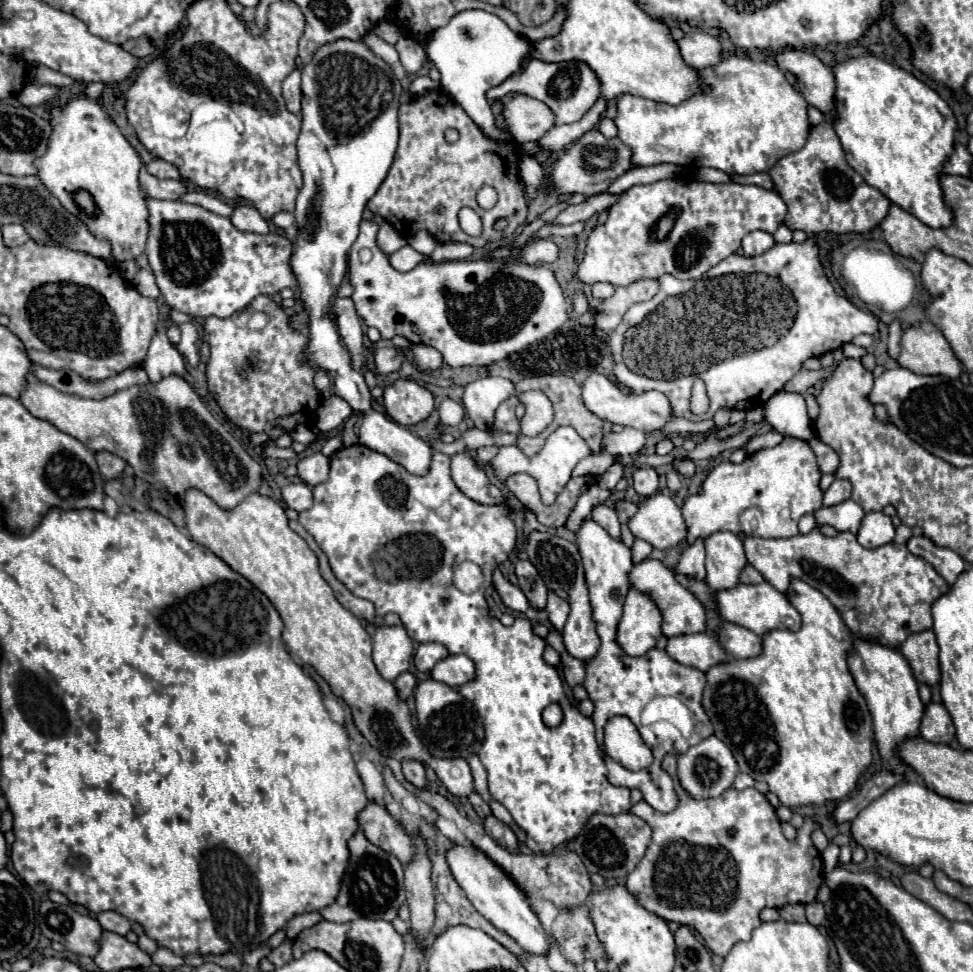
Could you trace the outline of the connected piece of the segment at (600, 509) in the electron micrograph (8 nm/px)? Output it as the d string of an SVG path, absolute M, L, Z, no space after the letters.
M594 506L592 510L592 518L594 522L598 522L614 540L620 540L620 522L618 522L618 514L614 508L610 506Z

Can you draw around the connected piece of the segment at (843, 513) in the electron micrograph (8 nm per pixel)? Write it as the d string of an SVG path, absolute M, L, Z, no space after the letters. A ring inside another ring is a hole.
M844 500L844 504L836 504L836 506L822 506L814 512L816 524L822 526L832 526L838 532L858 532L858 526L864 518L864 510L854 502L854 500Z

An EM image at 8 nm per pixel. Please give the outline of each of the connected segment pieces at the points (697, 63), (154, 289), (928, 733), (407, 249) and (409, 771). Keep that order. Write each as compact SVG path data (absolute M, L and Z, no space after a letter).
M708 32L686 34L682 40L678 40L678 44L680 44L680 54L684 56L686 64L698 70L716 66L722 60L724 50L720 46L720 40Z
M138 268L138 274L134 278L134 288L142 295L152 296L152 299L157 299L161 292L154 282L154 274L152 270L146 270L146 268Z
M930 702L926 706L920 736L932 744L950 744L954 740L954 724L944 704Z
M406 244L406 246L402 246L400 250L396 250L394 254L390 254L388 260L390 260L390 266L392 266L392 268L396 268L396 270L400 270L400 272L408 272L408 270L412 270L416 264L420 264L420 262L424 260L424 256L418 254L412 246Z
M404 762L402 764L402 770L404 770L404 776L408 782L412 782L416 788L424 788L426 786L426 770L424 770L424 764L420 762Z

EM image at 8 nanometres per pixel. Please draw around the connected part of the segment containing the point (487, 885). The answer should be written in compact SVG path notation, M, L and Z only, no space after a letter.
M452 844L452 848L448 848L446 862L452 870L454 880L460 884L460 888L464 888L468 900L484 918L488 918L498 930L512 936L526 952L548 954L548 950L554 944L554 938L544 930L544 926L540 924L538 916L532 912L530 904L524 900L518 886L504 874L500 866L496 866L484 852L472 850L462 844Z

